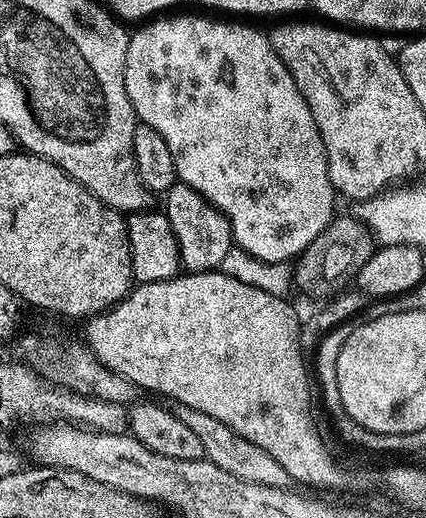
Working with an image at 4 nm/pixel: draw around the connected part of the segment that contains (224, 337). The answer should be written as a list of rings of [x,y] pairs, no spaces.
[[[222,271],[184,272],[167,281],[136,284],[106,313],[96,313],[86,322],[85,344],[106,369],[129,379],[140,390],[148,389],[151,395],[164,393],[172,397],[172,402],[221,419],[237,435],[245,435],[249,443],[269,451],[285,467],[292,482],[316,485],[319,489],[355,489],[358,475],[335,462],[311,418],[313,385],[307,382],[309,365],[303,362],[305,353],[299,344],[301,317],[289,302],[269,295],[269,291],[249,287],[249,283],[241,283],[241,279],[233,279]]]

